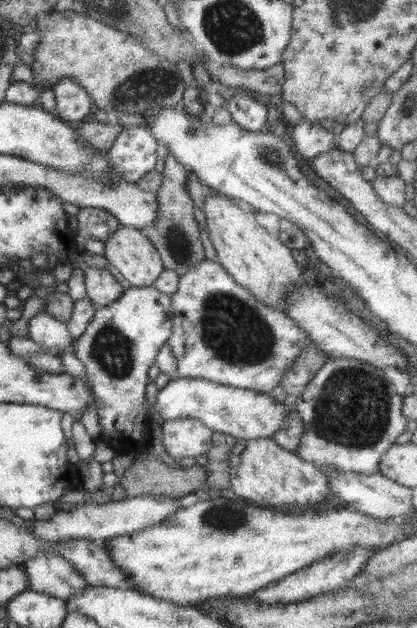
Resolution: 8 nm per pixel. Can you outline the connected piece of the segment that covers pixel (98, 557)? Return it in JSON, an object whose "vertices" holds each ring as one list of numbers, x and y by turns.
{"vertices":[[68,539,63,542,55,546,55,555,69,561,89,586,138,590,131,583,131,575,119,569,108,552,101,550,90,539]]}

